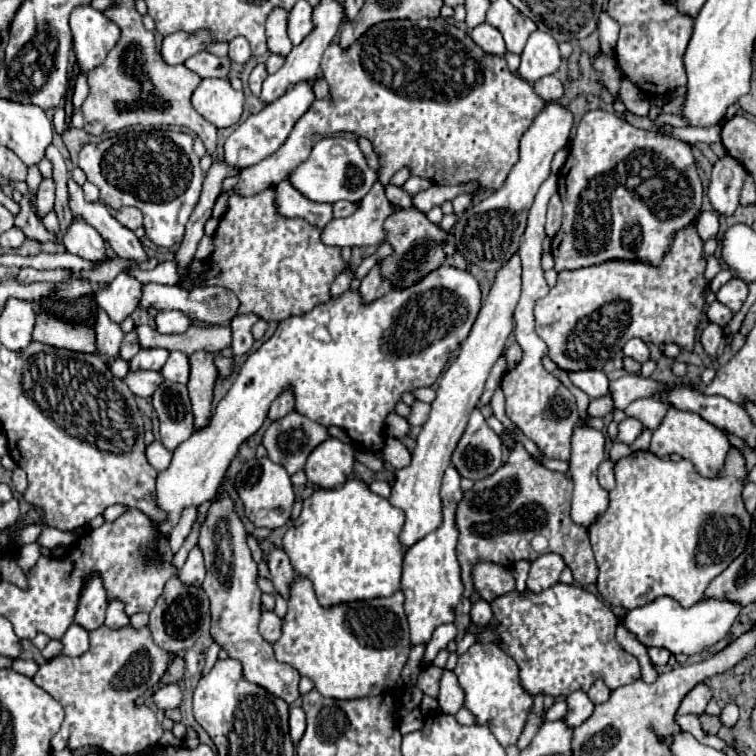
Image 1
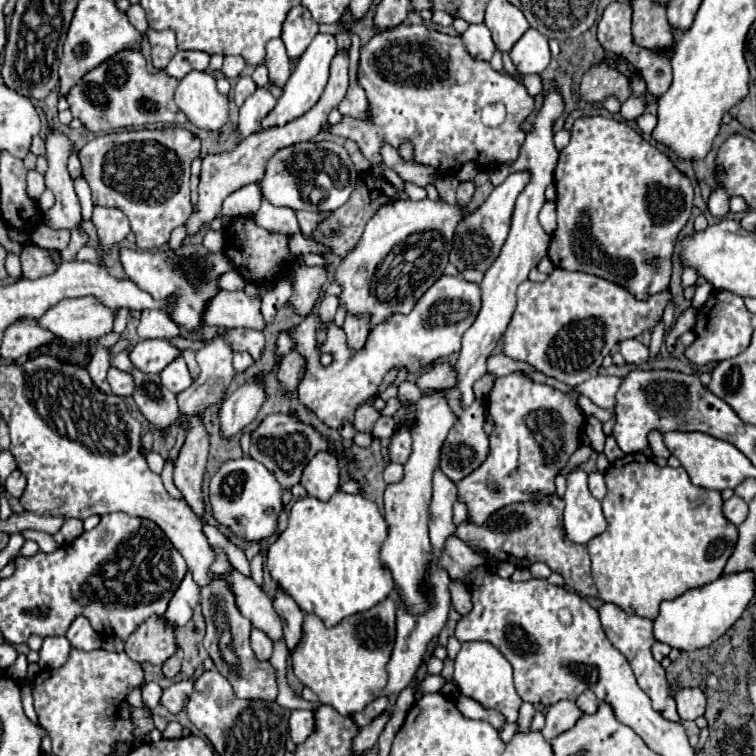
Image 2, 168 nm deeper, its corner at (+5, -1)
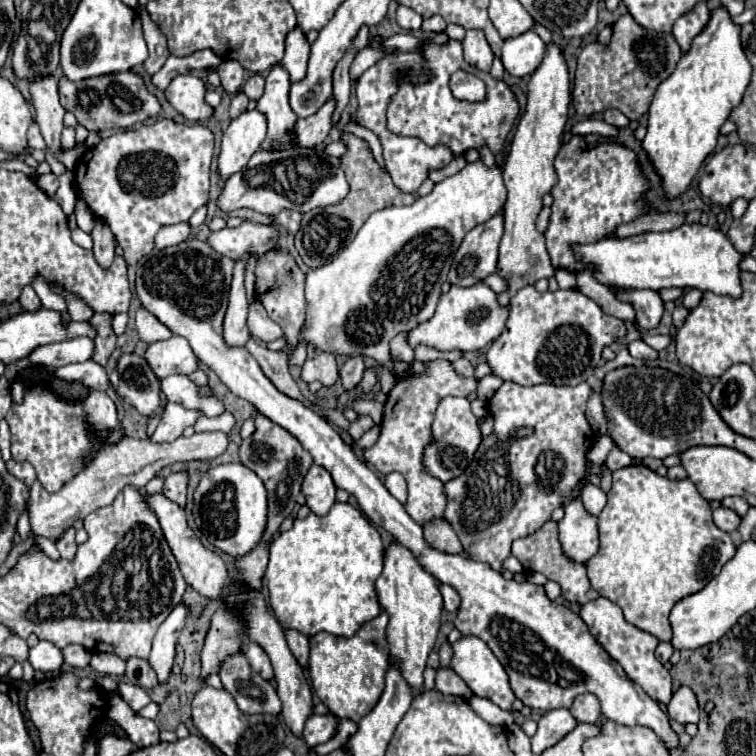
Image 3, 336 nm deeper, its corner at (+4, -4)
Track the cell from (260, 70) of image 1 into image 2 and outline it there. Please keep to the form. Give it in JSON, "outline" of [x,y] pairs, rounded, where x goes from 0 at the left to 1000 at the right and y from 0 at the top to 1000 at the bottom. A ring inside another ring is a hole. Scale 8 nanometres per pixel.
{"outline":[[[317,102],[312,115],[310,115],[310,134],[312,134],[312,139],[317,142],[325,134],[325,128],[331,128],[336,120],[339,120],[339,112],[336,112],[333,102]]]}

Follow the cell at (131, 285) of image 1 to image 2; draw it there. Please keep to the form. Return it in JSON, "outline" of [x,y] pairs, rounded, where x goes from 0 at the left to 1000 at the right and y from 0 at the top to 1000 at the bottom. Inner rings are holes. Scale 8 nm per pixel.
{"outline":[[[124,393],[79,398],[50,422],[50,430],[93,454],[132,448],[148,438],[151,409],[138,406]]]}

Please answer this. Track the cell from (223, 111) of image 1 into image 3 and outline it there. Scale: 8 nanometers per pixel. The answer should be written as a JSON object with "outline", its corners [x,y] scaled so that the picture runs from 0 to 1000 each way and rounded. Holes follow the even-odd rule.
{"outline":[[[255,98],[234,101],[218,119],[229,143],[253,161],[271,161],[282,153],[282,140],[271,135],[271,108]]]}

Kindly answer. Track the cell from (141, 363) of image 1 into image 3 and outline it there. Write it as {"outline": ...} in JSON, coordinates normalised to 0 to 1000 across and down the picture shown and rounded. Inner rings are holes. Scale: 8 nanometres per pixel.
{"outline":[[[226,444],[194,458],[192,476],[208,500],[224,495],[253,495],[261,489],[261,471],[242,444]]]}

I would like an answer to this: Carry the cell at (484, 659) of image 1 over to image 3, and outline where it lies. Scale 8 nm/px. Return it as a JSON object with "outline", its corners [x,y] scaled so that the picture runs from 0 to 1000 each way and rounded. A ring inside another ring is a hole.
{"outline":[[[612,841],[607,849],[602,849],[599,852],[599,876],[597,876],[597,884],[602,886],[602,892],[607,892],[615,899],[615,905],[623,910],[623,915],[628,921],[649,926],[663,939],[671,939],[671,942],[679,939],[681,918],[676,913],[673,894],[671,894],[668,884],[663,881],[663,876],[655,870],[655,865],[647,860],[647,854],[639,847],[628,844],[628,841]]]}

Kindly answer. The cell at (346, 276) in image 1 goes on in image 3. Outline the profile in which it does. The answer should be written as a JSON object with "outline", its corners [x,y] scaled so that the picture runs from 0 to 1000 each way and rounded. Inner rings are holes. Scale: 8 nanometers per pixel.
{"outline":[[[419,463],[419,466],[417,466],[417,474],[403,476],[403,481],[401,481],[401,495],[398,495],[398,500],[401,500],[403,505],[422,503],[425,508],[438,511],[438,508],[443,508],[446,497],[448,497],[448,489],[446,489],[443,468],[440,468],[440,466]]]}

